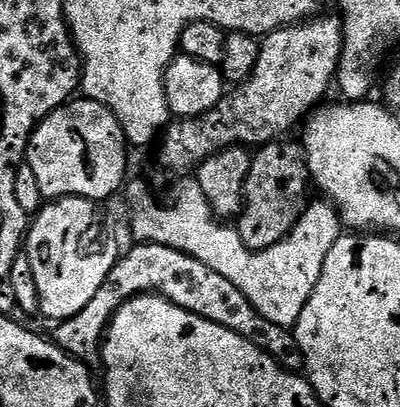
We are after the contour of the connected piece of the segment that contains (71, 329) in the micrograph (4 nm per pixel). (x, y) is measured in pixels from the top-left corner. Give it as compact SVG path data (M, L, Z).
M147 243L133 244L133 249L121 252L117 257L110 275L106 275L106 283L98 287L98 295L78 311L70 319L59 322L56 329L50 333L51 340L55 341L57 347L66 351L78 361L92 367L100 361L100 347L104 340L104 333L112 321L113 315L130 299L155 295L164 297L170 303L182 307L199 317L207 317L208 320L250 339L259 349L270 354L284 369L300 371L304 368L304 356L296 342L296 335L292 329L278 327L278 323L270 323L266 315L259 313L218 271L206 267L194 255L186 255L174 247L162 247L161 245L149 245Z

